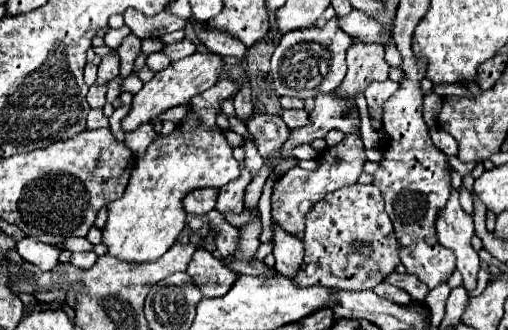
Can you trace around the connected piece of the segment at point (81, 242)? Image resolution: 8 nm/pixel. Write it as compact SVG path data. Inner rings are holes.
M70 238L64 244L66 244L66 250L70 250L70 252L86 252L86 250L92 250L92 244L86 238Z

